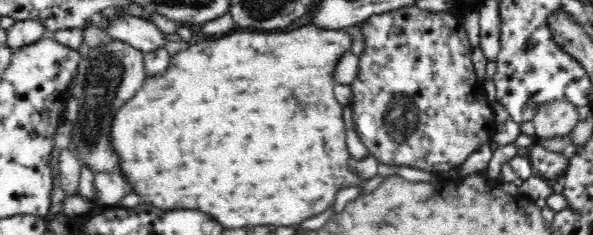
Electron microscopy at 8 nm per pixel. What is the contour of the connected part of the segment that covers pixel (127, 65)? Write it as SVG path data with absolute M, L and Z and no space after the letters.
M119 40L102 46L98 49L90 49L89 58L81 60L78 65L77 85L70 91L70 98L66 107L66 119L71 121L73 129L70 137L69 149L73 150L75 158L80 165L87 166L93 175L96 173L111 174L119 167L119 157L113 151L110 144L111 121L121 105L127 103L138 89L143 87L146 80L145 68L143 68L143 52L133 48L133 46Z

